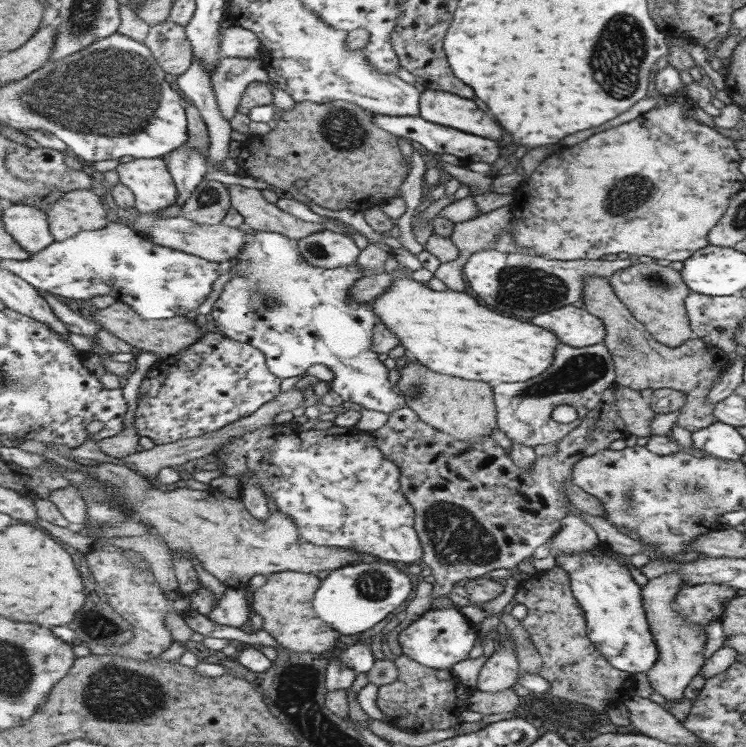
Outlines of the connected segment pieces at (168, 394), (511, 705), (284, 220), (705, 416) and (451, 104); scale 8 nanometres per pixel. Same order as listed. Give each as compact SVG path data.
M209 329L196 343L169 358L155 362L139 388L139 418L135 425L139 436L150 438L157 445L174 443L183 439L213 433L238 420L250 417L263 405L282 393L283 380L271 372L266 354L259 347L228 338L217 329Z
M513 686L503 692L479 692L473 691L470 696L470 710L489 714L505 714L517 710L521 698L515 694Z
M241 185L227 186L232 194L233 207L241 212L255 231L279 231L293 239L305 238L331 226L322 222L305 222L265 200L261 190Z
M587 275L582 292L583 308L595 317L599 317L605 326L606 337L602 342L610 351L614 361L615 385L630 387L640 391L645 388L672 388L685 394L685 402L679 409L679 416L674 424L687 432L701 430L709 424L717 422L713 415L715 403L707 403L705 398L717 382L717 378L729 368L729 356L722 350L711 347L701 340L692 338L683 342L681 346L665 346L659 344L650 335L638 319L631 314L627 306L615 297L608 277Z
M427 90L420 94L421 119L475 134L499 140L503 136L501 126L495 118L487 116L485 112L469 98L447 91Z

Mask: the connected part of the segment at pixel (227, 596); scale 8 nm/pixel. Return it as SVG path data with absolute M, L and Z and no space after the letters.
M227 587L223 598L217 605L216 612L209 617L210 620L217 624L225 624L237 628L238 626L243 626L250 619L251 614L253 614L247 608L251 604L249 604L249 598L245 592L247 592L247 587Z

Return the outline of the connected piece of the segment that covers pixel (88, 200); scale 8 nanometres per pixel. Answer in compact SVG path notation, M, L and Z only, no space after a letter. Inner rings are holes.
M96 188L67 192L50 211L48 220L53 237L61 242L83 231L107 227L109 216L102 192Z

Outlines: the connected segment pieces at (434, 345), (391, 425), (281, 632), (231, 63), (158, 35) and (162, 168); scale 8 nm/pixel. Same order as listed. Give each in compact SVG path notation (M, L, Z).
M398 275L393 282L393 286L385 292L385 294L379 294L379 298L369 301L373 307L375 307L375 313L377 313L378 321L385 321L389 329L393 329L394 334L399 336L401 340L401 345L407 347L408 354L416 361L423 362L423 365L429 366L432 371L448 374L454 377L464 378L467 380L474 381L485 381L492 384L502 383L502 382L525 382L530 381L531 378L539 376L549 370L555 362L555 350L561 342L559 342L558 336L554 334L547 327L537 326L535 323L529 324L529 322L523 322L522 319L513 318L511 315L499 314L497 311L491 309L486 304L479 304L479 299L473 298L465 292L455 292L455 291L437 291L428 288L423 283L407 278L405 276Z
M605 390L602 394L601 403L595 405L595 408L591 409L591 412L587 413L587 415L581 419L579 427L573 429L571 433L567 434L565 438L559 441L559 444L557 444L558 450L555 451L553 455L537 457L535 463L531 463L529 467L521 467L519 463L515 463L513 458L507 455L505 448L503 448L501 444L497 444L497 440L495 440L493 436L487 435L483 441L475 441L475 443L471 443L471 441L461 441L453 437L453 435L449 435L449 433L445 433L437 429L437 427L429 425L427 421L423 421L421 415L409 406L396 410L394 413L390 413L387 422L381 428L373 430L371 435L375 437L375 445L383 451L387 459L391 459L391 461L397 463L397 465L401 467L401 489L403 489L403 493L407 495L407 499L411 501L411 505L415 507L415 528L417 528L418 534L420 538L422 538L424 552L426 552L422 561L431 569L431 573L435 578L435 584L430 596L432 596L433 600L436 600L437 598L446 596L446 594L449 594L449 592L453 590L453 586L464 584L466 580L488 576L495 570L516 570L519 564L531 557L539 546L549 544L554 536L558 535L563 518L569 515L571 508L576 508L573 501L567 497L567 484L569 484L569 482L574 484L573 470L575 470L575 464L577 464L581 458L602 452L613 440L625 440L630 435L630 431L626 430L626 423L623 422L623 418L619 417L619 414L617 414L617 409L615 409L615 403L613 403L610 392Z
M287 572L287 574L273 574L263 588L255 592L253 598L253 610L263 616L265 630L275 636L285 648L295 652L310 652L319 654L333 648L339 640L339 632L327 626L321 618L317 618L313 610L313 598L315 592L321 586L321 578L315 574L299 574L299 572Z
M223 58L214 71L213 86L219 94L219 109L231 121L239 112L245 90L256 81L268 83L265 59Z
M167 20L151 27L144 40L167 74L185 75L194 64L194 50L186 26Z
M140 158L119 164L120 181L134 191L136 209L155 213L175 207L180 191L165 158Z

